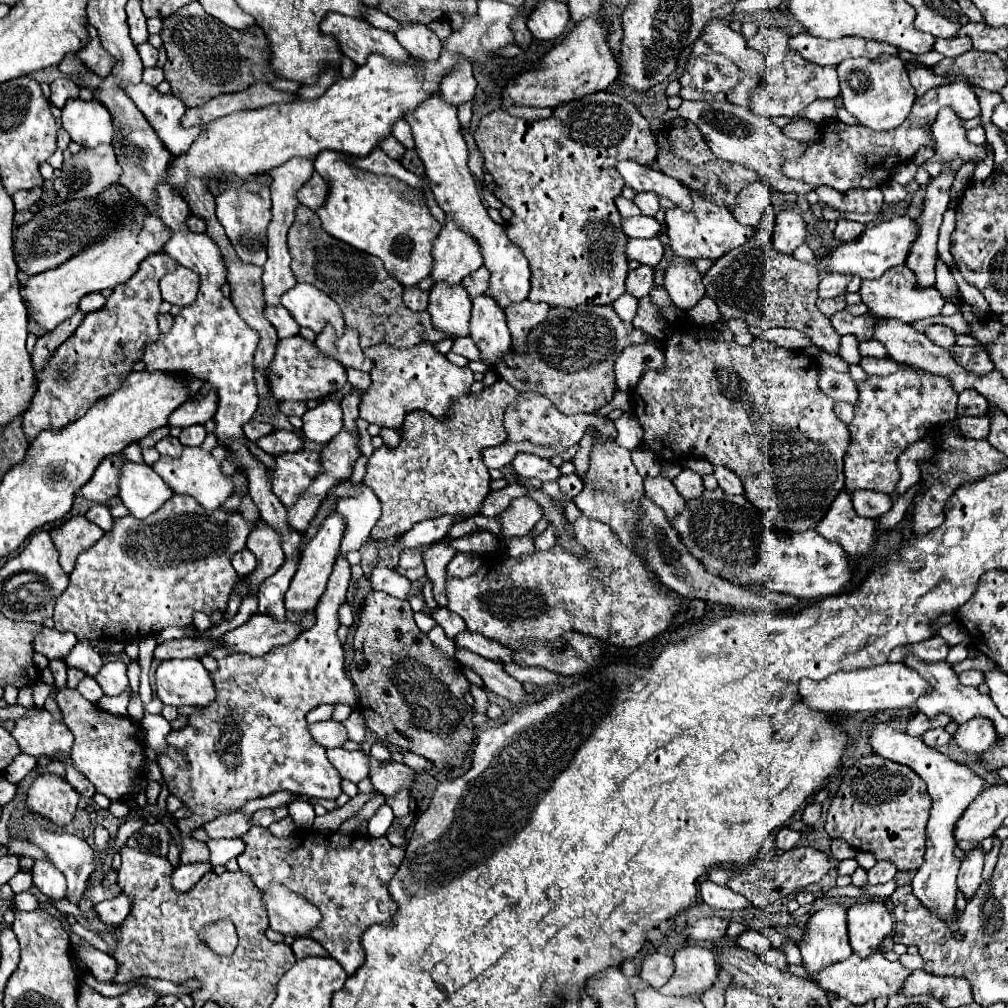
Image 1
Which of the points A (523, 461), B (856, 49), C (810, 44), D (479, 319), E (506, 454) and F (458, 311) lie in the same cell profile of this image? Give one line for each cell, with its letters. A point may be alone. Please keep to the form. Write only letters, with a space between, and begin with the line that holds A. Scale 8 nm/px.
A
B C
D
E
F

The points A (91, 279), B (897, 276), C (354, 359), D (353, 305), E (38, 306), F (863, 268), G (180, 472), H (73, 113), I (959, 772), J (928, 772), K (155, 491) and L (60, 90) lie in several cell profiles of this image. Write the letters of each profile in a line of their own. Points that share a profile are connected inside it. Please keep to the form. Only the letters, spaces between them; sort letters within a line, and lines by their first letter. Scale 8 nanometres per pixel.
A E
B
C
D
F
G
H
I J
K
L

